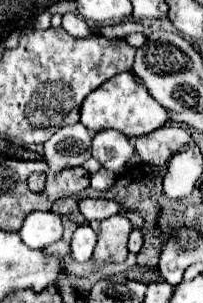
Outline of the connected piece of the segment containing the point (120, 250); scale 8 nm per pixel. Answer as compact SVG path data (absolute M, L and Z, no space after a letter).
M113 215L109 219L89 223L97 231L97 247L95 247L95 259L103 263L105 259L113 259L115 263L125 261L127 257L127 237L131 233L131 221L125 215Z

